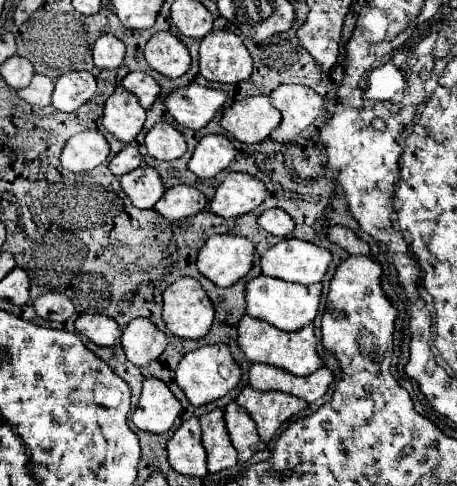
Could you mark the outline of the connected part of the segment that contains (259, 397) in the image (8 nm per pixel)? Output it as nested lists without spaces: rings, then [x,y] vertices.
[[[245,387],[235,401],[253,417],[259,437],[265,443],[275,437],[281,423],[289,421],[307,407],[307,403],[299,397],[281,391],[255,391],[251,387]]]

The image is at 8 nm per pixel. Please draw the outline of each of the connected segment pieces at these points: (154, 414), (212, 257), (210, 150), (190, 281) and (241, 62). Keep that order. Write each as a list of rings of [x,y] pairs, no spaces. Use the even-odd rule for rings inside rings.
[[[149,377],[143,381],[143,391],[139,399],[139,407],[133,411],[133,423],[151,433],[165,433],[169,431],[181,415],[181,403],[171,393],[169,385]]]
[[[213,235],[197,257],[199,271],[217,287],[231,287],[243,279],[255,261],[255,245],[241,235]]]
[[[205,135],[193,151],[189,169],[197,177],[215,177],[235,159],[237,149],[225,135]]]
[[[181,277],[163,291],[163,321],[173,335],[201,339],[213,317],[213,303],[197,279]]]
[[[211,31],[199,45],[201,75],[207,81],[239,83],[251,77],[253,61],[243,41],[229,31]]]

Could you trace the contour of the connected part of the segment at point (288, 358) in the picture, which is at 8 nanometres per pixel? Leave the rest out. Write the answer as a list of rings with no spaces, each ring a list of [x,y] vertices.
[[[245,315],[239,323],[239,345],[251,363],[267,363],[267,365],[285,369],[293,375],[311,375],[317,369],[325,367],[321,355],[317,353],[313,325],[307,325],[295,333],[283,333],[275,329],[275,325],[267,325],[267,321],[259,321],[255,317]]]

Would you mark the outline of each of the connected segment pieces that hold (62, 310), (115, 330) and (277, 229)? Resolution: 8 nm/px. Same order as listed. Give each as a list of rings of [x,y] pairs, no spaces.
[[[49,291],[45,295],[39,295],[33,301],[33,307],[41,319],[49,319],[49,321],[57,321],[57,323],[65,323],[75,313],[71,299],[63,293],[57,293],[57,291]]]
[[[81,315],[75,321],[75,329],[77,333],[89,337],[95,345],[111,345],[117,343],[117,339],[121,337],[121,329],[119,323],[111,321],[111,317],[103,317],[103,315]]]
[[[267,209],[263,211],[263,215],[259,217],[257,221],[265,231],[269,231],[271,235],[277,235],[277,237],[291,237],[293,229],[295,229],[295,221],[293,217],[283,211],[283,209]]]

